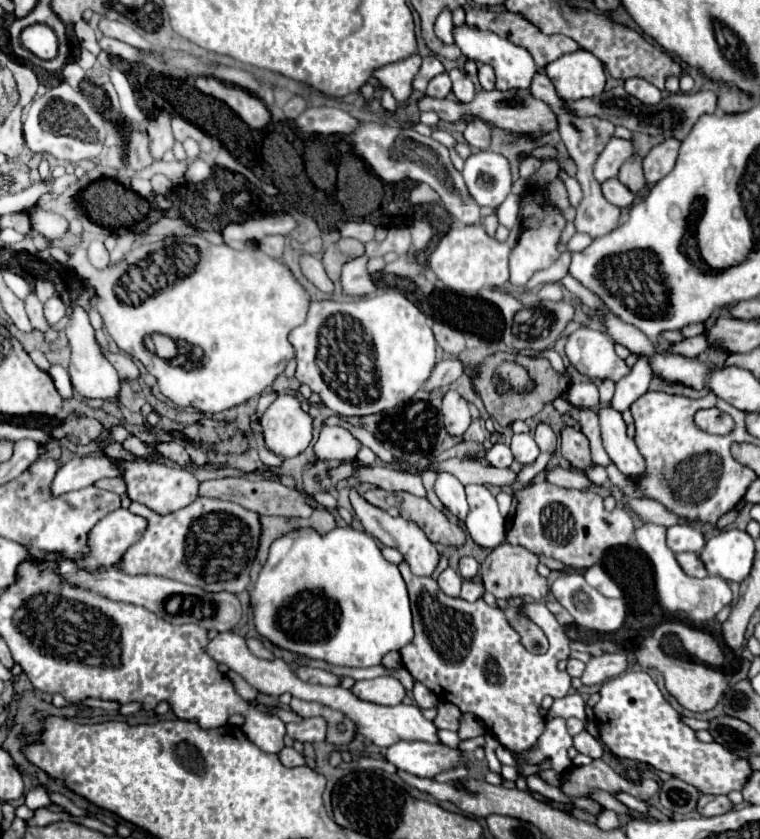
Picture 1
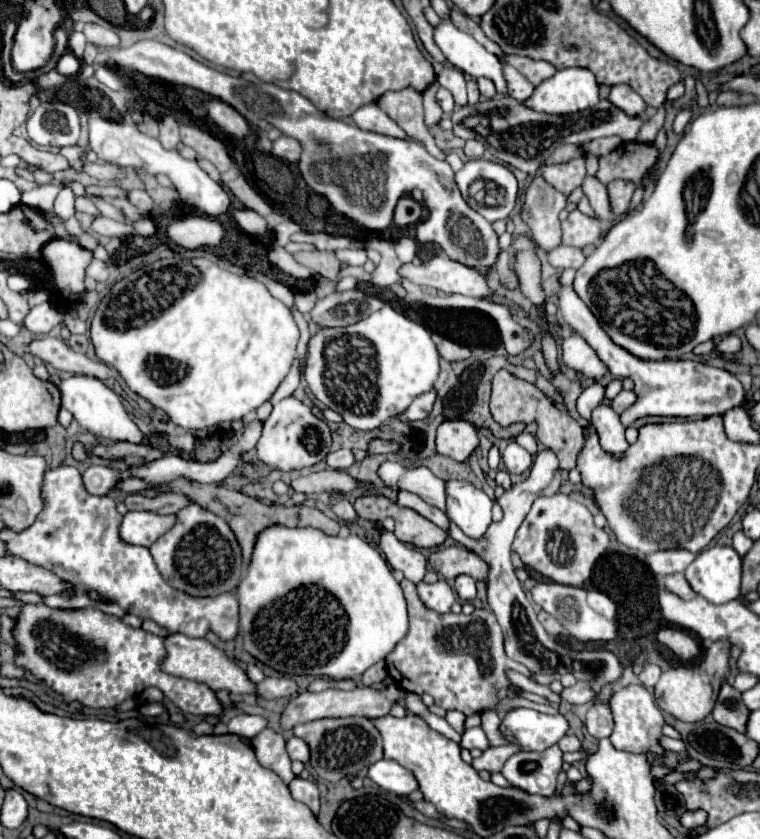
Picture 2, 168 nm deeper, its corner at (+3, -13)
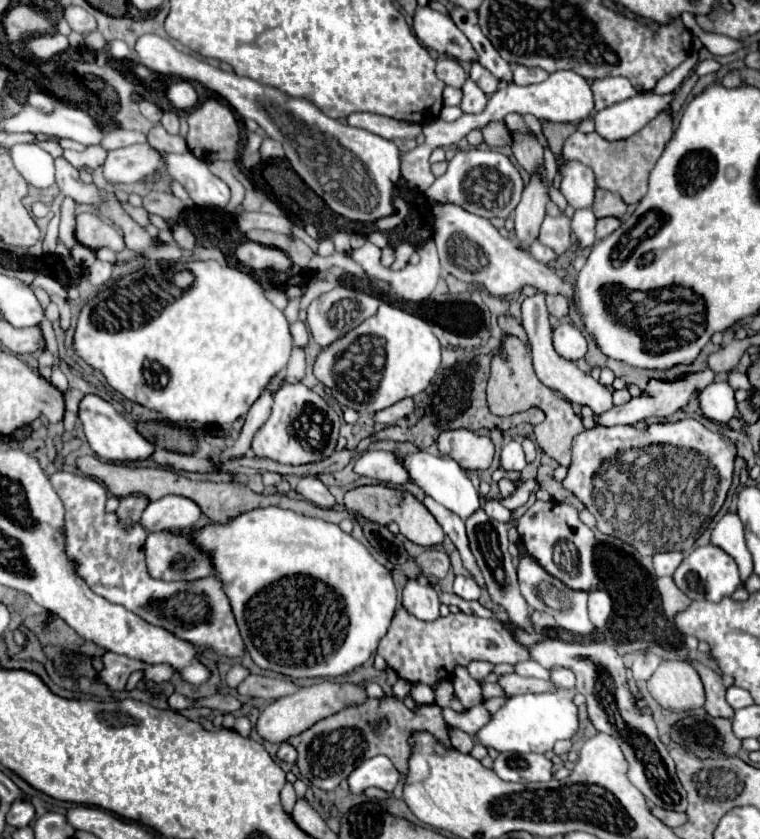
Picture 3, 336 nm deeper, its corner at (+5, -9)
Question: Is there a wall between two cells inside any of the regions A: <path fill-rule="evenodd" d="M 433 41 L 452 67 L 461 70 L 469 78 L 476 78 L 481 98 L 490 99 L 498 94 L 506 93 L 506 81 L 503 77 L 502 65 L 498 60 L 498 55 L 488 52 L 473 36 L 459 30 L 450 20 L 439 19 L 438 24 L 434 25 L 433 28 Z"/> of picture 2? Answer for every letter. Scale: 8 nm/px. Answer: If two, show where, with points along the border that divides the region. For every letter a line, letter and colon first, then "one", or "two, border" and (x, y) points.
A: two, border (476, 78), (478, 76), (487, 77), (494, 84), (498, 93)

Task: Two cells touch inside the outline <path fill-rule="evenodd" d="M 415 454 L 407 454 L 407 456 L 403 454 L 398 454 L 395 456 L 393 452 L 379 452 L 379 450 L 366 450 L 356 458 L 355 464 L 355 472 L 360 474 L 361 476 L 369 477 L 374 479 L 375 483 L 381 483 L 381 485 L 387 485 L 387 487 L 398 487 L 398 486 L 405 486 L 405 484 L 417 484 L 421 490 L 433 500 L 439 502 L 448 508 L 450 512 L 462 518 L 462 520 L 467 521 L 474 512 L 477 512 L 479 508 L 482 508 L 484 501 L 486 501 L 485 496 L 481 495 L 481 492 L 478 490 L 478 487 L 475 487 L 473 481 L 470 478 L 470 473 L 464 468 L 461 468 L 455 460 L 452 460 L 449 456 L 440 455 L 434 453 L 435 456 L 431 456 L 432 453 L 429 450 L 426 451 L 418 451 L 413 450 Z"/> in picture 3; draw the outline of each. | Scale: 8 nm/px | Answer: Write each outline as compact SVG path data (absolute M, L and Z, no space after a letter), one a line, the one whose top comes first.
M366 450L355 461L355 472L374 479L375 483L396 488L413 483L409 471L403 464L401 454L395 456L393 452Z
M413 450L413 452L415 454L407 454L407 456L404 453L401 454L403 464L409 471L409 476L411 476L414 484L417 484L427 496L448 508L450 512L464 521L467 521L474 512L482 508L484 501L486 501L485 496L482 496L478 487L474 486L470 473L461 468L455 460L437 453L434 453L435 456L431 456L429 453L432 452L429 450Z

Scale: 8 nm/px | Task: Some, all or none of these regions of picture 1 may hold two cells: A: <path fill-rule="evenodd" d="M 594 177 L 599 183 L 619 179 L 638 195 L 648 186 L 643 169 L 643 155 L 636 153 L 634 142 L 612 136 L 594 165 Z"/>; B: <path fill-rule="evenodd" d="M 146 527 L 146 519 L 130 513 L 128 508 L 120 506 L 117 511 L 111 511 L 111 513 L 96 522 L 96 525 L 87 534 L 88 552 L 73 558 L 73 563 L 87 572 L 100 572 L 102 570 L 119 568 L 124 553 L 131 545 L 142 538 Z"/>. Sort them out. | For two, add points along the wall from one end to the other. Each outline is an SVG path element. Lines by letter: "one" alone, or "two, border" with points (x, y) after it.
A: two, border (635, 153), (619, 167), (617, 177)
B: one

